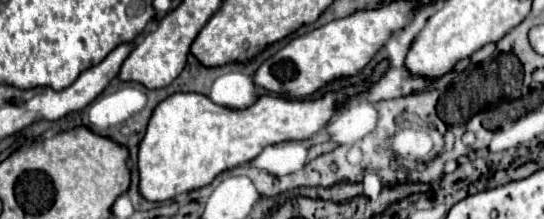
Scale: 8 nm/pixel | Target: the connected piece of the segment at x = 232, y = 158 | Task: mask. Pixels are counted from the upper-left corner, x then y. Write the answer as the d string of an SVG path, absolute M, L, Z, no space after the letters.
M382 60L370 78L342 90L326 92L316 100L290 100L282 96L262 94L252 106L244 110L218 106L202 94L168 96L156 106L146 136L140 142L140 194L150 202L164 202L188 190L210 184L224 170L254 160L270 144L312 138L330 122L330 118L338 108L344 106L348 98L356 98L372 84L376 84L388 68L390 62Z

